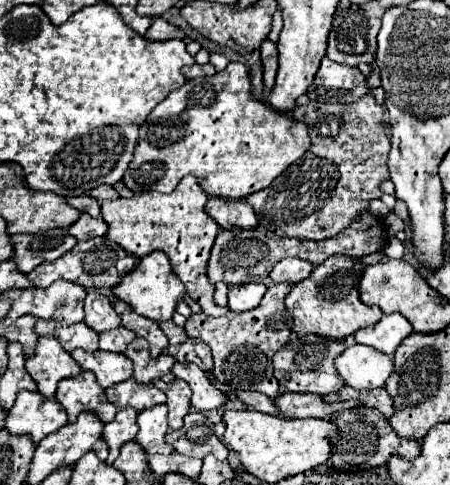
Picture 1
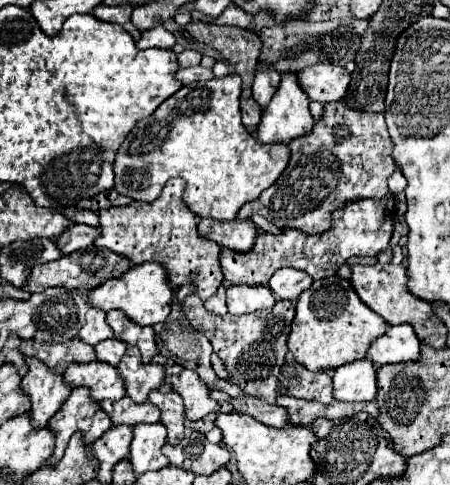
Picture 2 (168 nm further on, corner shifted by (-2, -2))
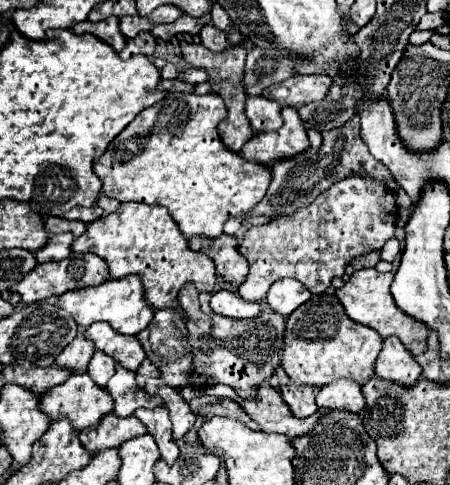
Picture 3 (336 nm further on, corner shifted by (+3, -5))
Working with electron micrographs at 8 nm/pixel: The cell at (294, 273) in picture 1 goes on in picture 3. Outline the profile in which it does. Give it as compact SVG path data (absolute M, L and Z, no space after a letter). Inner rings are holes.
M282 278L276 280L268 294L266 294L266 302L270 304L272 310L276 310L282 316L292 314L300 304L304 304L312 294L308 292L308 288L304 288L304 284L300 284L298 280L292 278Z

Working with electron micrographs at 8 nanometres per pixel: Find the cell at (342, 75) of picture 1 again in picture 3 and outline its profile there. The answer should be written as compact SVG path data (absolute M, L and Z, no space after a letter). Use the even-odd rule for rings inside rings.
M296 74L284 82L272 84L262 94L274 98L282 106L304 106L326 98L332 78L326 74Z

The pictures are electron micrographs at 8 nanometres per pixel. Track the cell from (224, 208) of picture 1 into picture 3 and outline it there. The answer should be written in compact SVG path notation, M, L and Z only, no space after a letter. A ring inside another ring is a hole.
M222 234L218 238L206 238L206 236L192 236L188 240L188 246L196 252L202 252L210 256L216 264L216 270L220 276L224 276L230 284L240 284L244 276L248 274L248 262L238 250L236 236Z

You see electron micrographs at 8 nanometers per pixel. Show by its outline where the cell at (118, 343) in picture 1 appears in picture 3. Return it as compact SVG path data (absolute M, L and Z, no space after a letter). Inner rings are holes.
M96 350L90 364L88 364L88 374L92 376L92 380L96 380L98 386L106 386L106 382L112 378L114 366L116 366L116 362L112 360L112 356Z

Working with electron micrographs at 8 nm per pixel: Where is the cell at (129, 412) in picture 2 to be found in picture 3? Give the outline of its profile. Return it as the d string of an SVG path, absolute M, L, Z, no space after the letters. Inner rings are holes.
M110 412L108 416L102 416L102 420L94 428L82 430L80 442L92 454L96 454L104 448L118 448L124 440L136 438L146 432L148 428L144 428L144 424L136 416L120 418L120 416L114 416L114 412Z

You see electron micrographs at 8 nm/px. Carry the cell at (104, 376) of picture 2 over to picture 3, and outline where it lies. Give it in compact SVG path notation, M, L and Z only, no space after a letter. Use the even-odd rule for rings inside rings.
M88 372L72 374L64 384L50 388L42 396L42 402L52 420L68 416L76 430L96 426L98 420L114 408L112 394L96 386Z

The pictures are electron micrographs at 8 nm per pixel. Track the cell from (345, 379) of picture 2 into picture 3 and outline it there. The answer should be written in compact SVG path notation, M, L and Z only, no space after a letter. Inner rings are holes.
M336 380L318 390L316 402L320 408L342 408L350 412L360 412L366 406L362 386L356 380Z

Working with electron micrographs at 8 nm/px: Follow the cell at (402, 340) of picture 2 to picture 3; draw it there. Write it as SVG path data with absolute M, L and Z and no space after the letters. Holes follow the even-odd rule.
M388 336L376 360L376 376L404 386L412 386L416 384L420 374L422 374L420 364L414 360L414 356L408 350L404 350L400 338Z

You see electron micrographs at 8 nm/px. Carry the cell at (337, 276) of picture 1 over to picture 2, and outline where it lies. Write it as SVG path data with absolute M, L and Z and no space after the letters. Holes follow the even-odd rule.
M327 277L313 281L311 289L297 299L297 313L289 333L289 351L295 361L309 371L337 369L345 363L367 357L369 345L387 331L385 319L373 313L363 301L359 301L351 283L339 277Z

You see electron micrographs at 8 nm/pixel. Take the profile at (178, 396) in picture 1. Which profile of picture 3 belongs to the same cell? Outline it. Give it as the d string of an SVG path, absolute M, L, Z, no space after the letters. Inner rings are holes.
M156 406L156 408L138 408L134 412L136 418L140 418L144 422L144 426L148 428L148 432L154 436L158 448L160 448L160 456L172 464L178 458L178 446L176 440L172 438L172 426L170 426L170 416L168 416L168 408L166 406Z

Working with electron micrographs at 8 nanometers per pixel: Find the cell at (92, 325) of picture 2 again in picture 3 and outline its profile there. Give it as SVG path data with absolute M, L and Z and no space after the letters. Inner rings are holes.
M82 328L82 330L78 330L76 338L68 344L68 348L64 348L60 352L60 356L56 358L56 364L72 368L76 372L86 372L88 360L92 358L94 352L96 352L96 346L90 338L84 336L84 328Z

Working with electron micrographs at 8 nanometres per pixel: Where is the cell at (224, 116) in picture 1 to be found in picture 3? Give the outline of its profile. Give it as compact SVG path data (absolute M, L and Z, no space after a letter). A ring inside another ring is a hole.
M170 92L164 100L156 102L152 108L140 112L108 146L108 150L94 162L94 172L102 180L102 190L108 198L120 202L144 202L166 206L176 220L178 228L186 238L202 234L216 238L222 234L224 222L252 210L266 194L272 180L268 164L248 162L238 152L226 148L218 134L218 124L228 116L222 96L208 92L198 96L194 92Z

